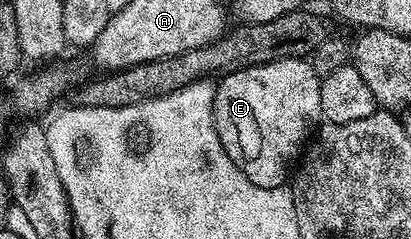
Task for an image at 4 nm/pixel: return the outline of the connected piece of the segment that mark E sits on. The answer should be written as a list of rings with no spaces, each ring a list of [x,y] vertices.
[[[302,57],[221,76],[214,92],[214,124],[230,160],[252,180],[285,180],[286,163],[299,158],[312,128],[322,119],[321,88],[322,79],[314,72],[313,62]]]

